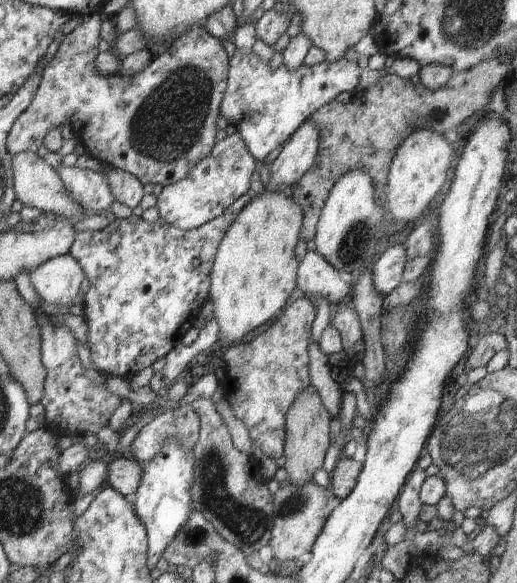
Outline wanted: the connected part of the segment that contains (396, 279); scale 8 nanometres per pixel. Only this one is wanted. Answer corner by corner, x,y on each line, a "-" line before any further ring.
404,245
384,247
373,261
373,286
386,296
403,282
402,273
407,262
407,250

